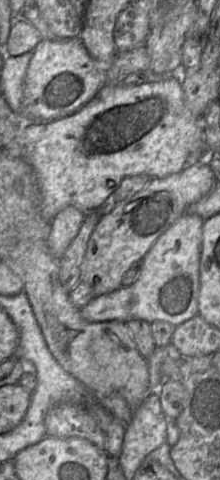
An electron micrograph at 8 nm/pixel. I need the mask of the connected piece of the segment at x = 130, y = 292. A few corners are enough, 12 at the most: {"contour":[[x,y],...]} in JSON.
{"contour":[[186,212],[88,322],[198,315],[204,219]]}

